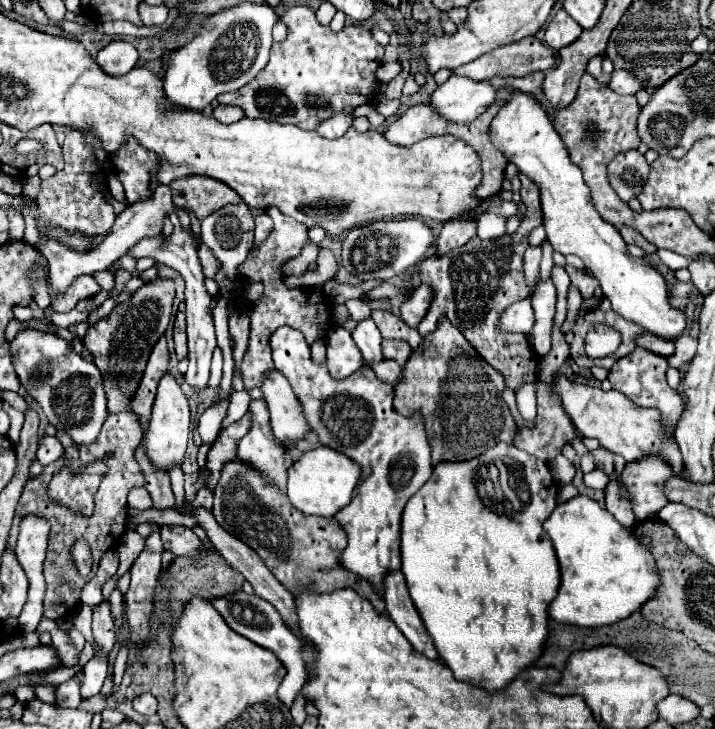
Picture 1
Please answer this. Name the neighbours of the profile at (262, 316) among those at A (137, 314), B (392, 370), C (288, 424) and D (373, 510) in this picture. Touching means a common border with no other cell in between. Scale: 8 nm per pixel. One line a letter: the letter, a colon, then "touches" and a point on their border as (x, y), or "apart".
A: apart
B: apart
C: touches (265, 376)
D: touches (275, 331)

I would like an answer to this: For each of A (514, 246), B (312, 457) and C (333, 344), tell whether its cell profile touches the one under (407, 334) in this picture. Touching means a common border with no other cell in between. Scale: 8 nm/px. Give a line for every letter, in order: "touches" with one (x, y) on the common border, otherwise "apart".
A: touches (419, 333)
B: apart
C: apart

